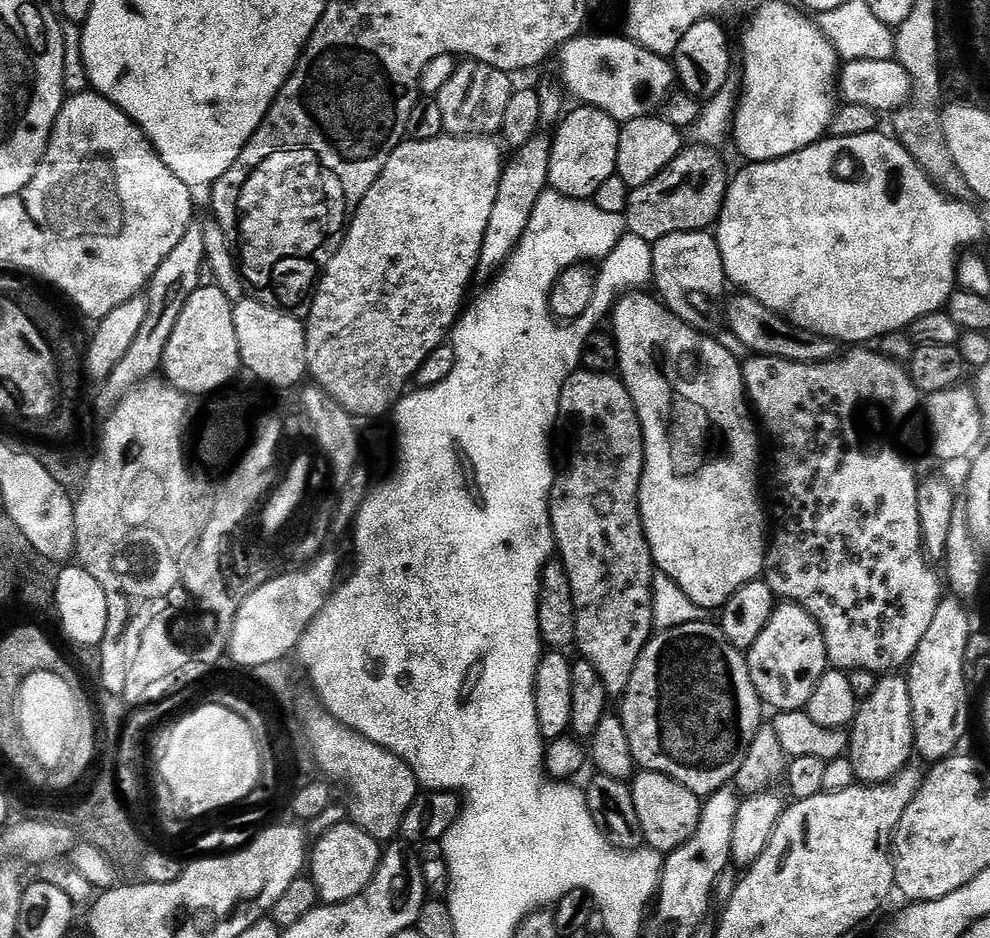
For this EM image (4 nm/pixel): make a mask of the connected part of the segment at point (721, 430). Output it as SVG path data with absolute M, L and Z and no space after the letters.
M639 290L621 296L611 311L610 325L614 333L618 350L618 375L623 380L626 390L636 407L636 413L644 435L644 473L640 483L640 517L644 523L644 533L652 551L652 563L663 575L669 576L699 608L719 610L724 603L751 580L761 579L764 571L764 553L766 551L766 512L762 507L762 492L758 487L758 468L756 463L762 460L762 436L758 424L750 415L750 405L744 390L742 364L734 354L724 350L711 336L703 336L699 327L678 318L655 295Z

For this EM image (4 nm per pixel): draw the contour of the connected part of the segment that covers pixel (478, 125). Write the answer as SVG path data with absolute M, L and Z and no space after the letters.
M468 60L457 67L456 73L442 86L436 97L438 106L442 106L444 131L449 136L482 136L492 138L502 126L502 117L506 114L506 102L510 102L514 91L513 77L498 70L486 62Z

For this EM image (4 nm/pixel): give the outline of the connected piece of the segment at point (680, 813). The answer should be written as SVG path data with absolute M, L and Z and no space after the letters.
M640 770L630 781L634 810L638 810L638 822L642 826L644 844L653 852L667 854L678 850L698 830L701 797L694 795L689 788L682 786L666 774Z

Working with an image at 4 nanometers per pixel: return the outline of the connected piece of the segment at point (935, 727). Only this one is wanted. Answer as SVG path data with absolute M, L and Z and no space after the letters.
M941 599L934 618L918 642L918 650L906 669L910 710L912 711L912 742L917 757L935 762L953 755L968 724L968 684L964 681L964 664L968 660L968 642L974 635L972 620L955 599Z

